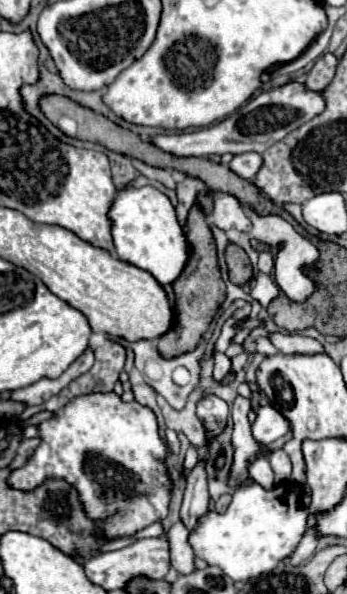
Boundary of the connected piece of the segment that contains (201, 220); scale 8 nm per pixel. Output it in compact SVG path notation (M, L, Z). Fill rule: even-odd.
M198 204L188 214L188 242L192 246L192 256L188 262L188 268L180 274L180 278L174 282L174 294L176 294L176 324L170 332L166 332L158 340L158 352L164 358L176 358L186 352L192 352L198 344L198 340L208 330L214 314L226 300L226 288L224 280L220 276L220 266L216 258L216 242L210 232L210 226L206 224L204 212Z

